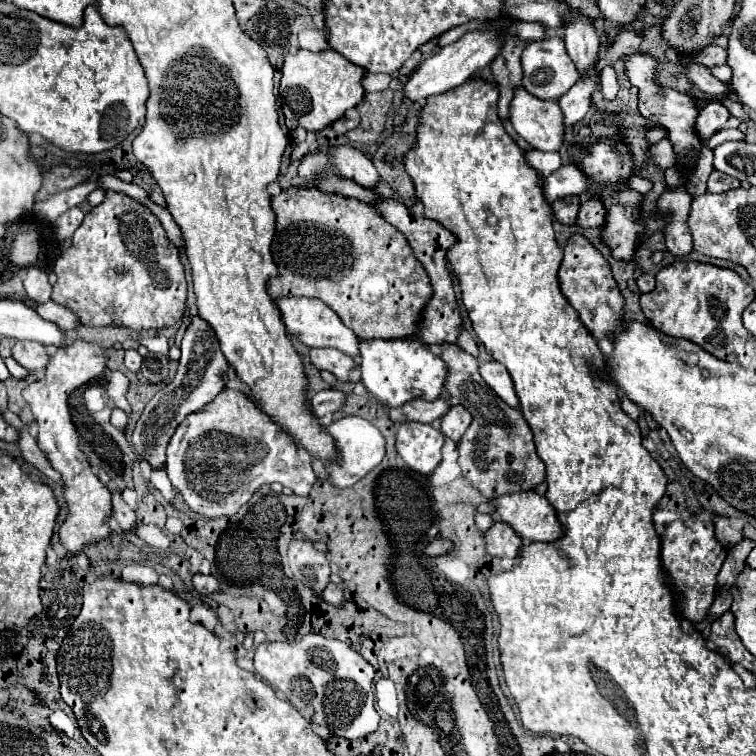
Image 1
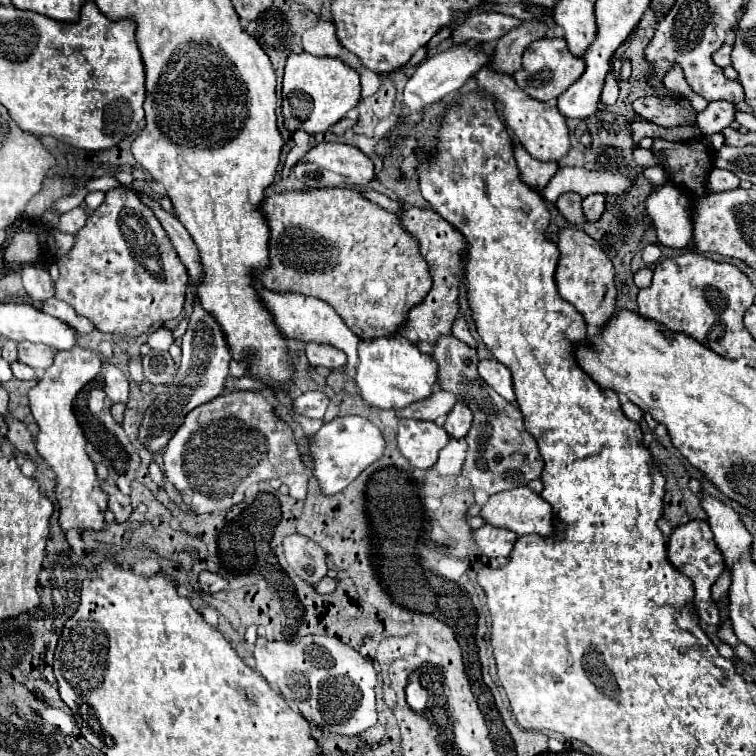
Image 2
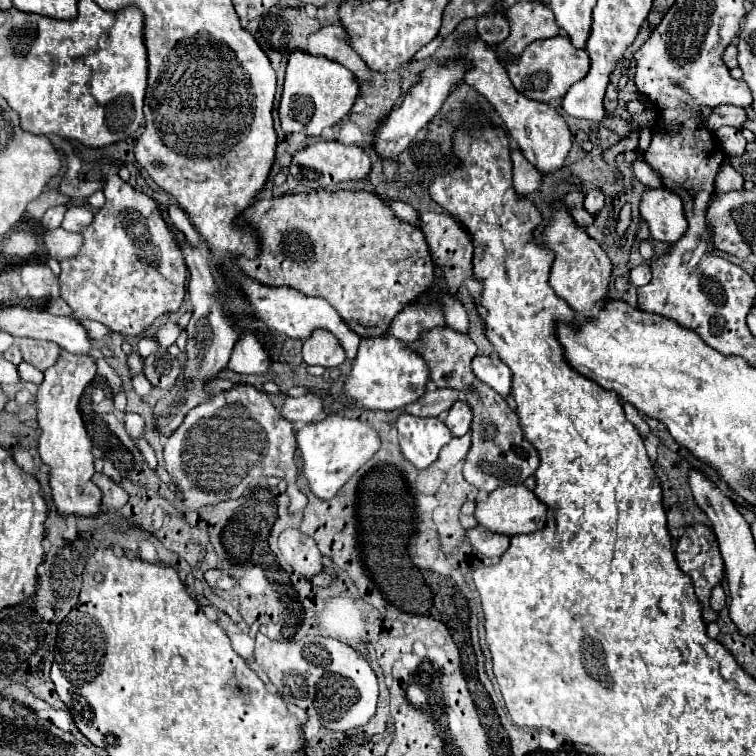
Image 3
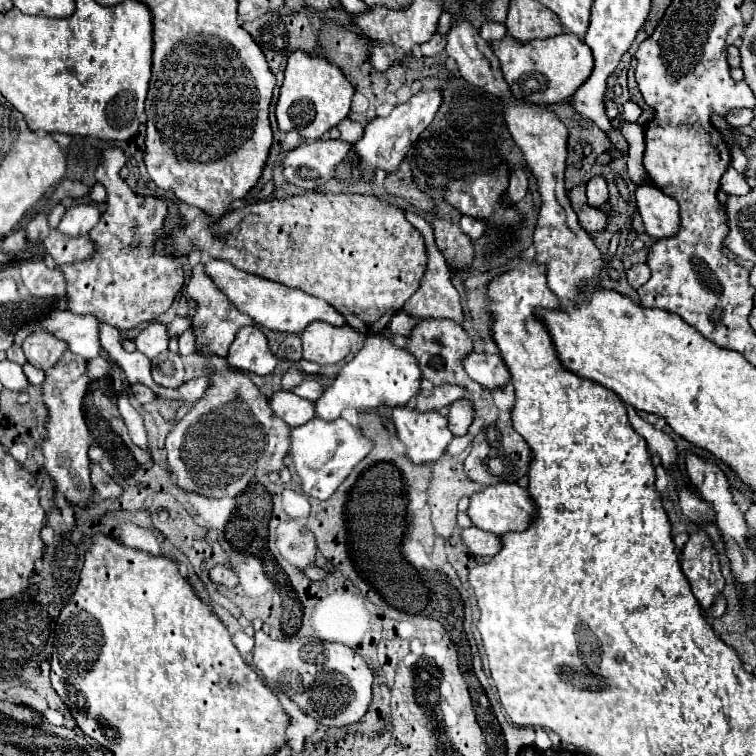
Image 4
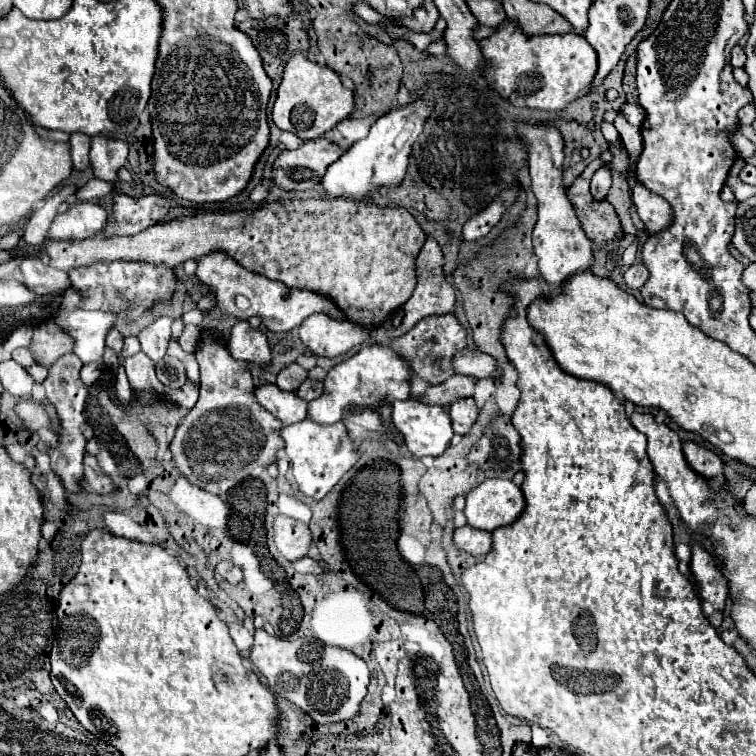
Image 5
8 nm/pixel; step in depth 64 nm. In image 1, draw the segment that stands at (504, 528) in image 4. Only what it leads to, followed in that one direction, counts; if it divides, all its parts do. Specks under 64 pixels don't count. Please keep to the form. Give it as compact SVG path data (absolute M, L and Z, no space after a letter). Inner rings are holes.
M536 492L506 494L494 498L496 514L528 542L554 542L564 536L564 528L546 496Z

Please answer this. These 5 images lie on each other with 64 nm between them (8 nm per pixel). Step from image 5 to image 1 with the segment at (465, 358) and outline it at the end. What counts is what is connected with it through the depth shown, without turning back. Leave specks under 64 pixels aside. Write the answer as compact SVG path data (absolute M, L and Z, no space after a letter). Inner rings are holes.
M486 362L480 366L480 374L484 378L484 382L510 406L510 408L516 408L518 410L518 396L514 392L514 384L512 384L512 378L508 374L508 370L498 364L498 362Z

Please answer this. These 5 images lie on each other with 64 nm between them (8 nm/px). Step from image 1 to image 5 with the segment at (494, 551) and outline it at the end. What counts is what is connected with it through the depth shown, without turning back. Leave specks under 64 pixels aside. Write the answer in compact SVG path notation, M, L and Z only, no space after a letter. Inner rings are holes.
M472 526L456 528L454 542L460 550L470 552L472 556L486 556L492 548L492 536L484 530L476 530Z

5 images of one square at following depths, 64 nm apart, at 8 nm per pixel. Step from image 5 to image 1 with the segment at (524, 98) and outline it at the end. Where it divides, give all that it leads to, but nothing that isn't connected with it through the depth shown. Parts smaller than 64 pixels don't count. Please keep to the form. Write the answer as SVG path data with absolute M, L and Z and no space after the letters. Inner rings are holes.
M548 38L540 42L528 42L522 52L522 66L524 66L524 88L542 100L558 100L564 96L580 78L574 62L570 60L564 40L562 38Z

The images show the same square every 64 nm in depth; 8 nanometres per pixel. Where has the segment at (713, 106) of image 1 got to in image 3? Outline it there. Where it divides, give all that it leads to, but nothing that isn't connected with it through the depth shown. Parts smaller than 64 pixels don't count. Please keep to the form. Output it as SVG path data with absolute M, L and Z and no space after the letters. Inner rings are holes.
M726 104L726 106L718 108L718 116L716 116L716 110L712 110L710 116L704 116L704 120L706 120L706 124L708 124L708 128L710 128L712 132L716 132L716 124L718 124L718 128L720 128L720 126L742 128L742 124L744 124L744 120L746 120L746 112L744 112L744 108Z

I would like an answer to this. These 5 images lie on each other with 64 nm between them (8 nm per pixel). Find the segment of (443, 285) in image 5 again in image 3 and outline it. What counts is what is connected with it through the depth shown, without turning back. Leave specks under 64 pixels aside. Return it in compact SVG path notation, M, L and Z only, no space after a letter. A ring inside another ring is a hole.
M385 200L384 203L391 208L398 218L410 224L418 224L418 212L410 204L402 201ZM444 290L442 296L440 296L440 304L442 304L444 316L446 316L446 324L448 324L454 332L468 334L468 314L466 314L464 306L460 304L460 300L448 296L448 292Z

